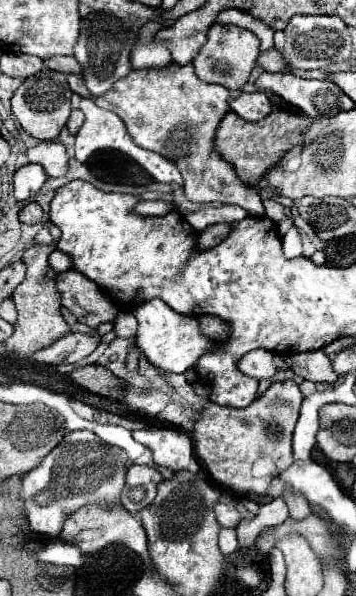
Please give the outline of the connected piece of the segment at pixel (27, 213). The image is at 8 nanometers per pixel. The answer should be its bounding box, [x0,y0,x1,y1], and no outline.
[18,201,44,223]

